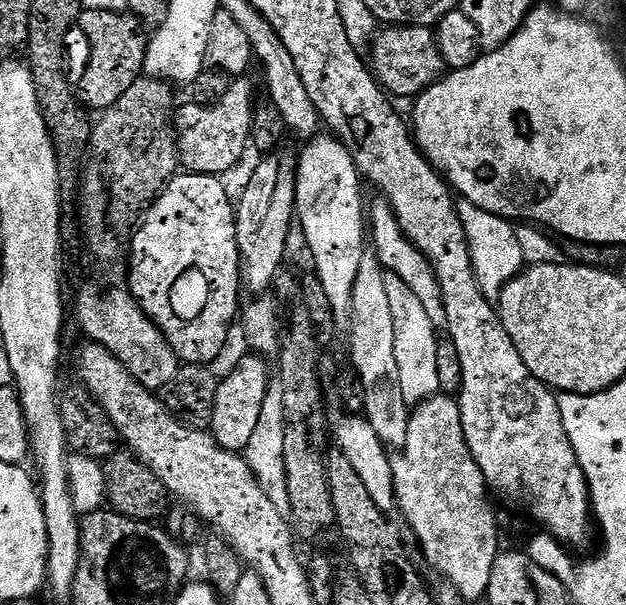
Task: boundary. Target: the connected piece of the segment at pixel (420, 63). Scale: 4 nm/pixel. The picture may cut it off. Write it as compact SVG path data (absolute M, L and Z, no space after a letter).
M424 25L386 27L377 34L377 45L378 54L372 60L373 72L377 76L378 84L395 98L417 98L419 93L442 80L447 72L448 66L440 55L438 38L433 28Z

